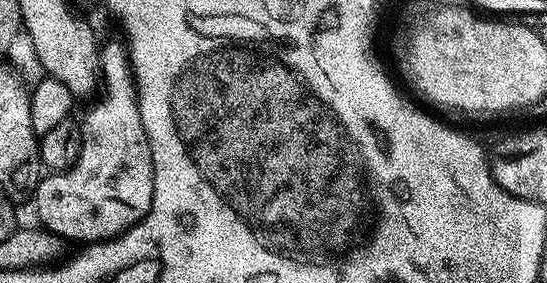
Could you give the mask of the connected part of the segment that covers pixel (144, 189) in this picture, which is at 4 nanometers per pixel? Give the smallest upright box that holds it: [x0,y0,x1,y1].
[32,39,154,242]

